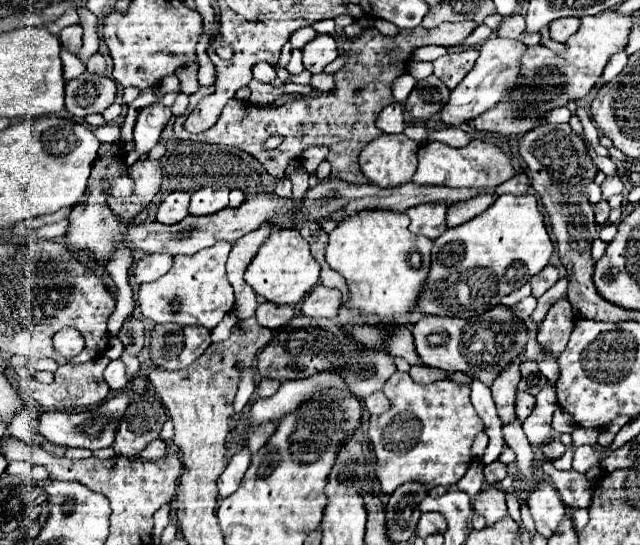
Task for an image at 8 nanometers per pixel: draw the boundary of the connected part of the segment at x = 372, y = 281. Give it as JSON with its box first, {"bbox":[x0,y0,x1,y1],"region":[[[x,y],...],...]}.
{"bbox":[326,210,432,326],"region":[[[364,210],[338,222],[328,234],[326,262],[346,278],[350,308],[410,326],[410,312],[430,270],[432,240],[426,236],[414,236],[408,232],[408,224],[410,218],[404,212]]]}

